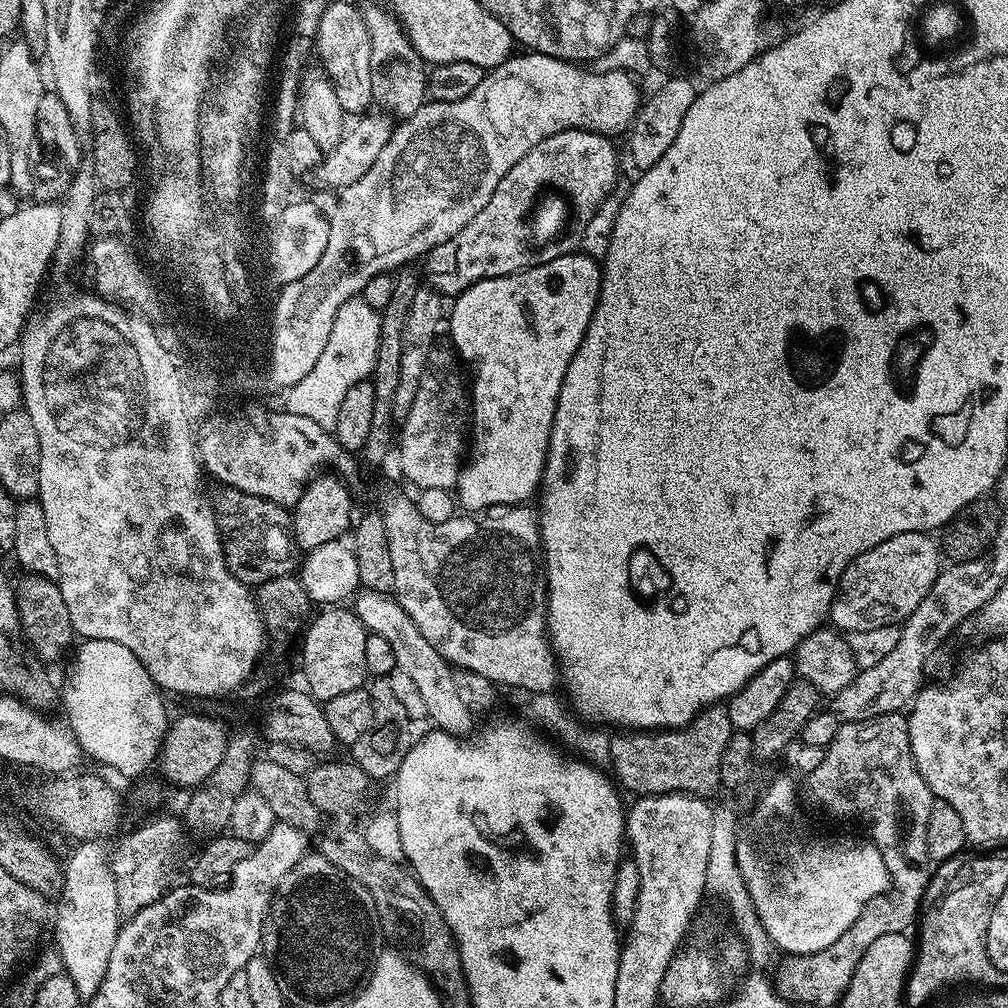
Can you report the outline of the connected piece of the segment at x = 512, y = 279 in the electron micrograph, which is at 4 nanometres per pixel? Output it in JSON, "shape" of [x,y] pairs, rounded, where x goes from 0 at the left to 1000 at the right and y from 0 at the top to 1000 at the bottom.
{"shape":[[[582,252],[575,254],[549,253],[531,264],[508,270],[505,274],[495,274],[474,280],[466,284],[461,290],[447,299],[446,309],[442,313],[442,333],[446,338],[453,354],[464,361],[468,361],[468,377],[466,373],[466,443],[462,448],[456,472],[452,475],[450,485],[451,495],[461,509],[475,510],[481,504],[489,504],[495,500],[518,500],[525,494],[524,491],[531,489],[536,483],[536,475],[540,472],[540,459],[544,453],[544,439],[546,438],[546,427],[550,419],[550,407],[554,403],[554,391],[558,383],[558,375],[562,375],[562,367],[573,347],[577,343],[577,335],[581,331],[581,323],[585,323],[585,315],[591,307],[591,301],[595,295],[595,272],[596,263],[588,255]]]}

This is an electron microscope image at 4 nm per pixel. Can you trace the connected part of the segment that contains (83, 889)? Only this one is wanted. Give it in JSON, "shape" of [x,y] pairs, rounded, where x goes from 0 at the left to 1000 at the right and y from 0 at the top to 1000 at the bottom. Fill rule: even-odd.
{"shape":[[[84,833],[74,838],[75,842],[63,854],[63,880],[58,886],[58,894],[54,897],[54,913],[56,909],[56,940],[63,967],[69,970],[73,982],[79,987],[80,993],[86,994],[101,978],[101,970],[105,966],[105,957],[109,954],[109,942],[113,942],[113,931],[119,926],[121,906],[117,899],[117,883],[115,869],[109,860],[109,845],[97,833]]]}

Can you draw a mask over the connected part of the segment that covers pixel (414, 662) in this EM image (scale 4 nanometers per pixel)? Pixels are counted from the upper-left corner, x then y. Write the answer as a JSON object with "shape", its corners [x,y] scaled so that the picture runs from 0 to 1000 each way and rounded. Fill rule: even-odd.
{"shape":[[[362,585],[352,592],[351,606],[368,630],[383,633],[387,645],[391,647],[393,662],[414,679],[425,705],[424,713],[430,714],[433,717],[430,719],[436,725],[457,732],[463,731],[469,725],[470,707],[457,695],[457,689],[450,681],[449,664],[444,656],[438,653],[438,649],[435,649],[435,645],[431,645],[431,641],[427,641],[427,637],[423,637],[423,633],[419,633],[419,625],[411,621],[407,609],[403,609],[403,605],[399,605],[397,598],[388,590]]]}

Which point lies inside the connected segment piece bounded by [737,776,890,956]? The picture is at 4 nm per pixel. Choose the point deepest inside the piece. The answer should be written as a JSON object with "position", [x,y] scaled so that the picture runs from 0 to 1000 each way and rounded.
{"position":[801,884]}

